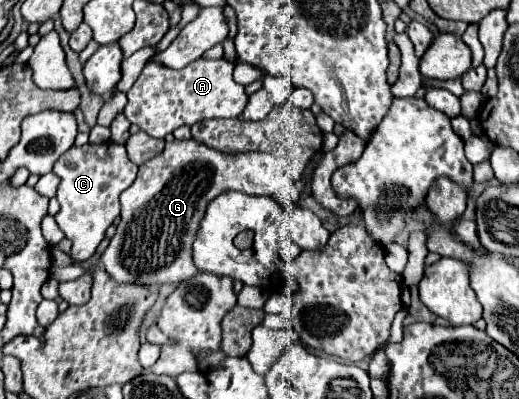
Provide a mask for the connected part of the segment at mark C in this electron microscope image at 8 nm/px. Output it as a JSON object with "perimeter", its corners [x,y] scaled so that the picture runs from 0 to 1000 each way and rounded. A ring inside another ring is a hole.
{"perimeter":[[[227,356],[200,361],[162,361],[131,371],[104,411],[104,436],[116,441],[116,466],[108,496],[116,506],[116,531],[104,541],[116,576],[127,596],[139,602],[139,647],[158,657],[170,652],[193,602],[200,596],[204,571],[231,536],[227,491],[258,456],[266,416],[250,406],[243,386],[243,366]]]}

